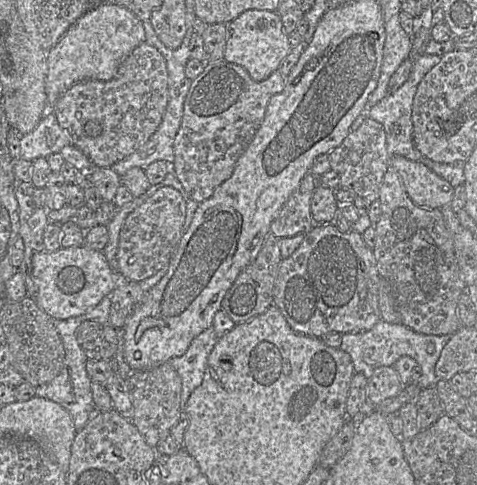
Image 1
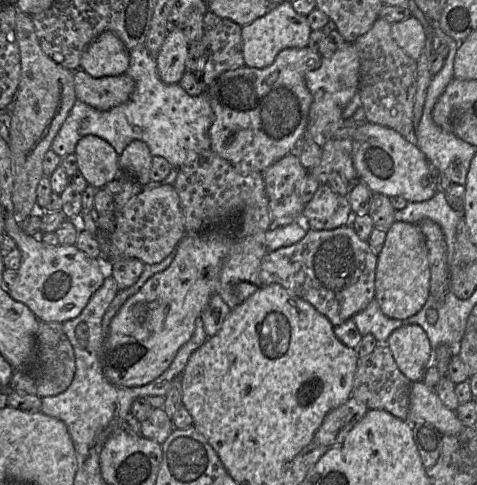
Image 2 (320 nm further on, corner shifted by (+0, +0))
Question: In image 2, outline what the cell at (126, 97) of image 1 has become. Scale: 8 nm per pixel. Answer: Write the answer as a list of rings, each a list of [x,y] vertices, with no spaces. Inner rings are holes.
[[[83,69],[75,71],[77,100],[101,111],[126,103],[135,91],[135,81],[127,74],[94,78]]]

